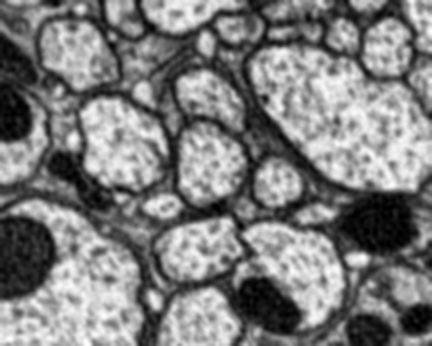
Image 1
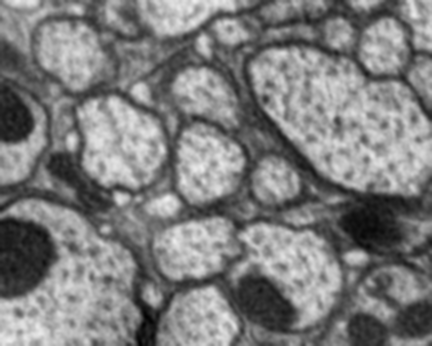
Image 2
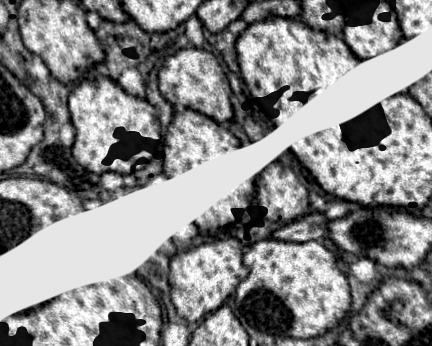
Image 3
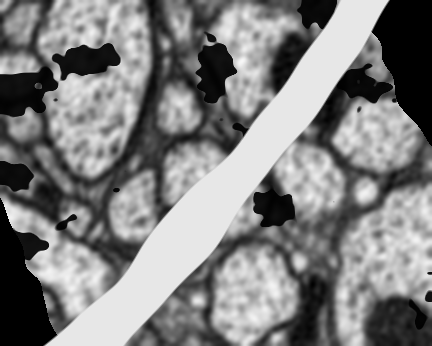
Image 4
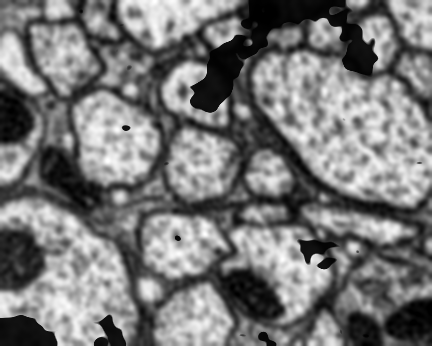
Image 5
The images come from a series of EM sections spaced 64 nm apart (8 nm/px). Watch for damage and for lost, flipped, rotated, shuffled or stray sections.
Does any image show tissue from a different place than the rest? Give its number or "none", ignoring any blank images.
none

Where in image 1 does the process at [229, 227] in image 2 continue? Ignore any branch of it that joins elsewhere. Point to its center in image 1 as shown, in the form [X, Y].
[195, 252]

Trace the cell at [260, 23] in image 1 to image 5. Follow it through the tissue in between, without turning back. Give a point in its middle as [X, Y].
[223, 37]

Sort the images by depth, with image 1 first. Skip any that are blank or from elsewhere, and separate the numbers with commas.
1, 2, 3, 4, 5

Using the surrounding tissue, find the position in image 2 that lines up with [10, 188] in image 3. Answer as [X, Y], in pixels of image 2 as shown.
[22, 209]

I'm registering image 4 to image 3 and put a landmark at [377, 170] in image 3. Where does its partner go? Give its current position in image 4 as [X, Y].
[112, 24]

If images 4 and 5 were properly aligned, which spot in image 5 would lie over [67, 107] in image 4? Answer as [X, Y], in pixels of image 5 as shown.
[323, 78]

